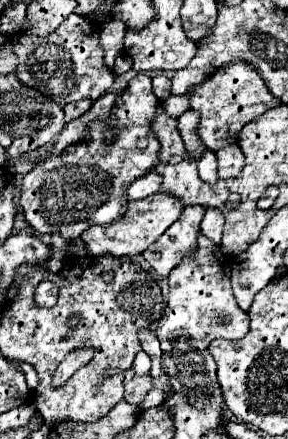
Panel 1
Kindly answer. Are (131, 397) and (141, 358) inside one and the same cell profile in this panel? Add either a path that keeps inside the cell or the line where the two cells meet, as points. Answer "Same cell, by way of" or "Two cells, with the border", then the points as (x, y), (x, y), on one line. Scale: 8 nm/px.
Two cells, with the border (131, 368), (134, 370), (134, 373), (136, 373), (136, 375), (144, 376), (150, 374)

